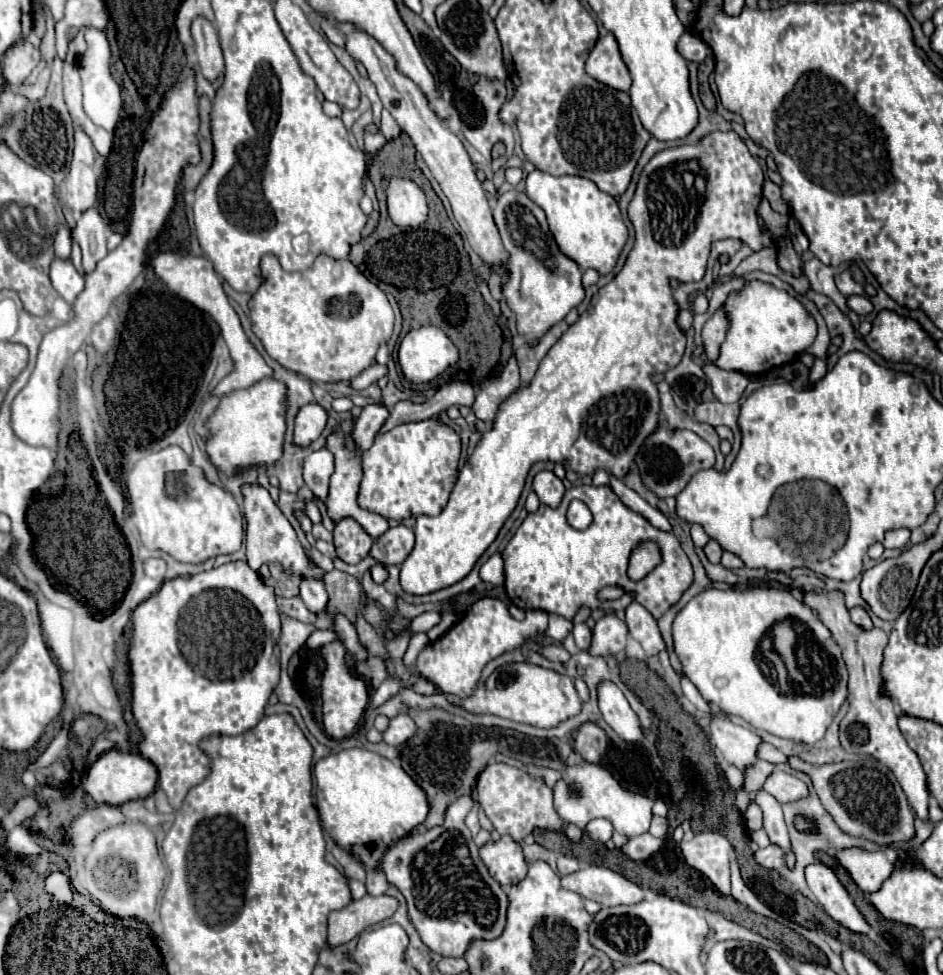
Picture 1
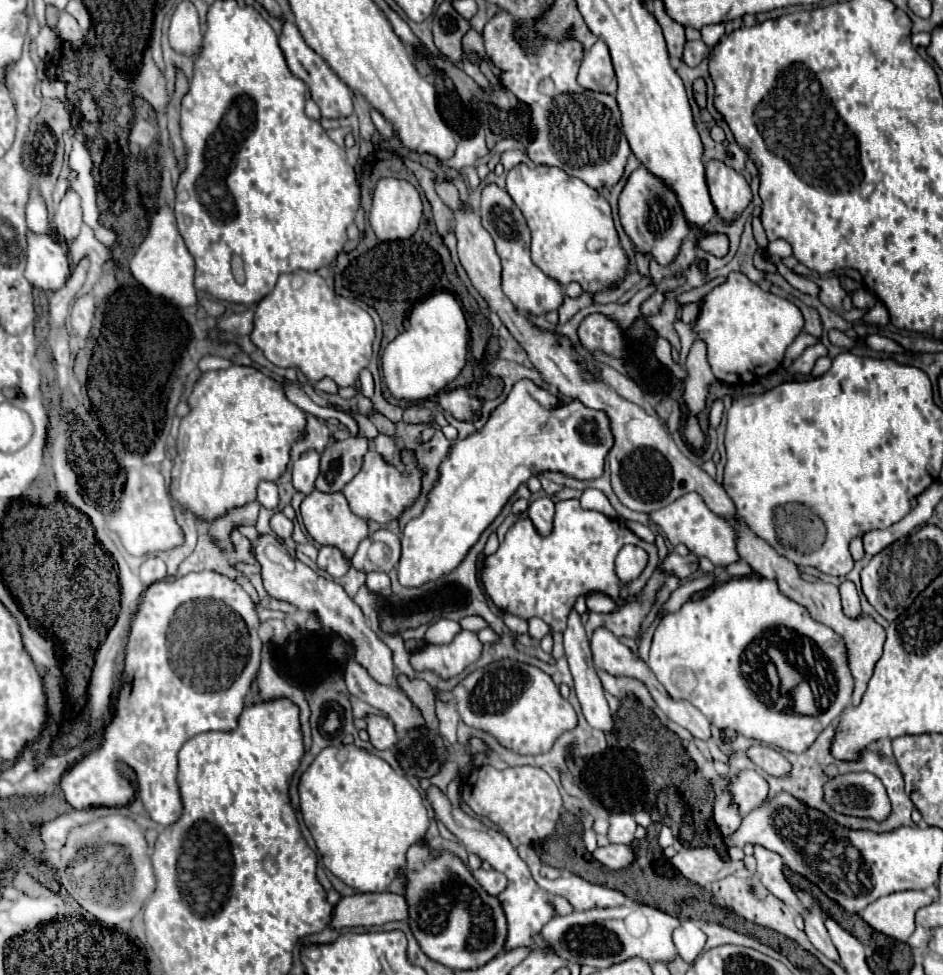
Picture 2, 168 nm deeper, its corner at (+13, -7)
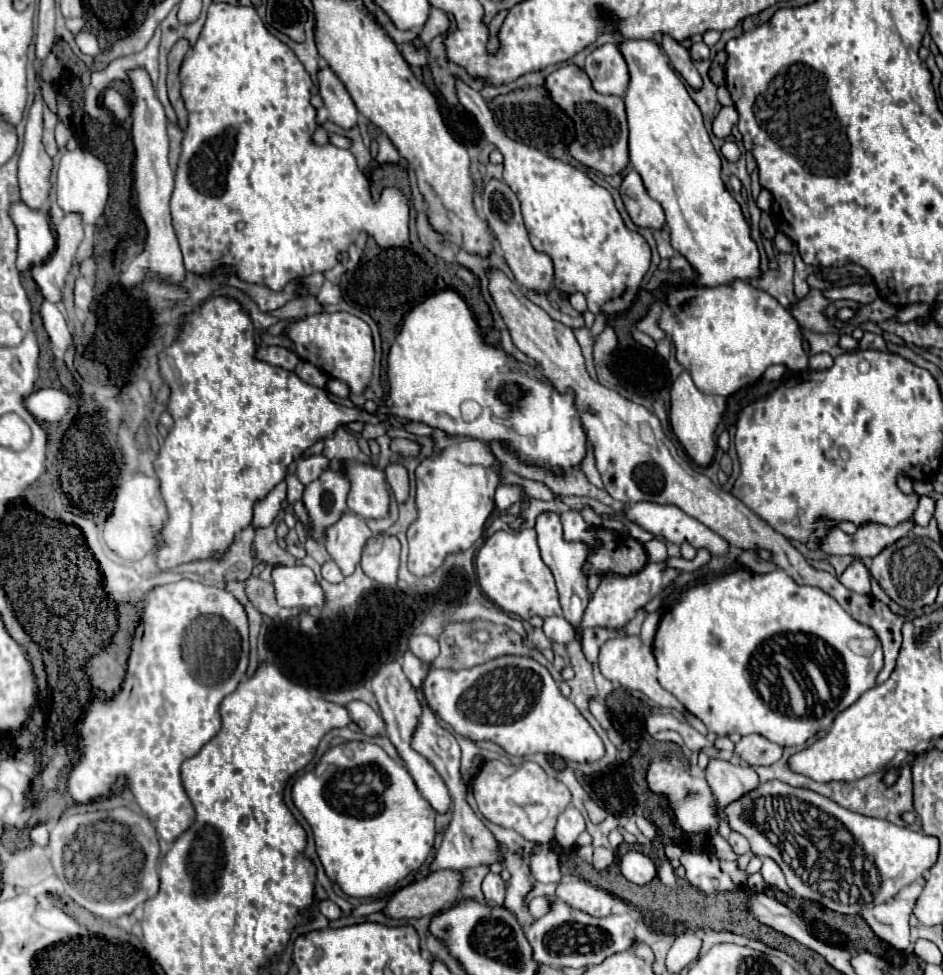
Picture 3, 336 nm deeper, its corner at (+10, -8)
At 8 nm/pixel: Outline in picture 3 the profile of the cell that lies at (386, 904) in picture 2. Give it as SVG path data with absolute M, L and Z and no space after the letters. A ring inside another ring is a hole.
M437 870L423 880L397 890L383 908L389 918L421 918L443 910L459 896L461 876L455 870Z

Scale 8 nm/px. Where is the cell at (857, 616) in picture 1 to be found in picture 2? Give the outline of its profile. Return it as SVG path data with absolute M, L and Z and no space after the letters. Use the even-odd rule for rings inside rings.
M844 581L840 583L840 595L842 595L842 607L844 607L844 613L848 617L860 617L862 609L860 609L860 593L856 589L856 585L852 581Z

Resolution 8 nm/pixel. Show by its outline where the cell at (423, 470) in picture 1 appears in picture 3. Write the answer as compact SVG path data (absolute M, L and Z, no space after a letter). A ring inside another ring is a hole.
M343 462L343 468L351 480L347 506L361 518L387 518L391 492L381 468L361 462Z

